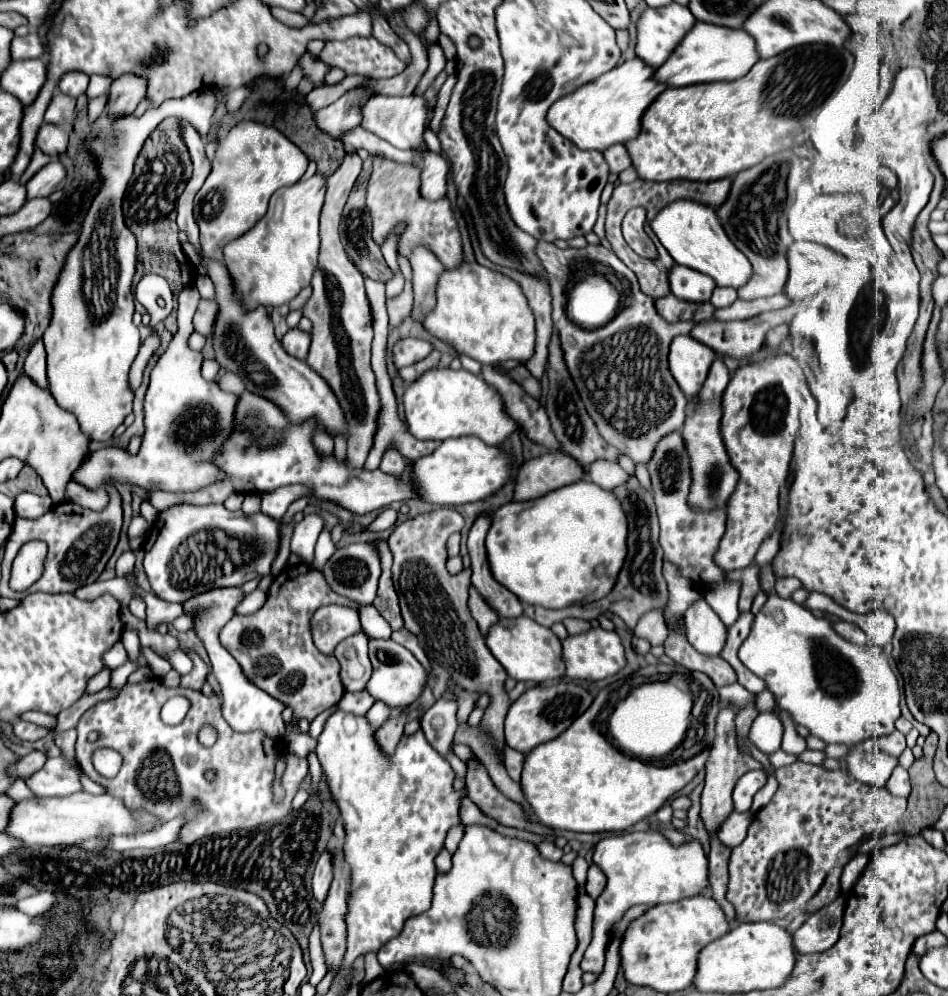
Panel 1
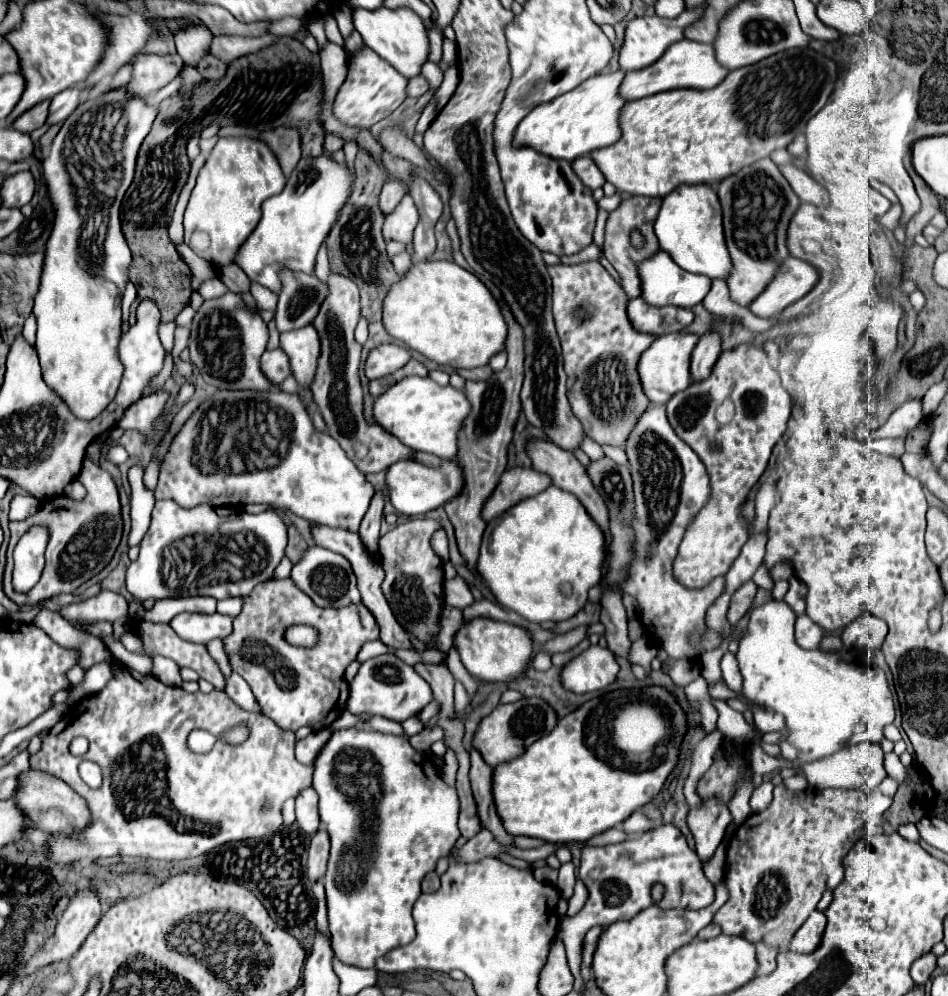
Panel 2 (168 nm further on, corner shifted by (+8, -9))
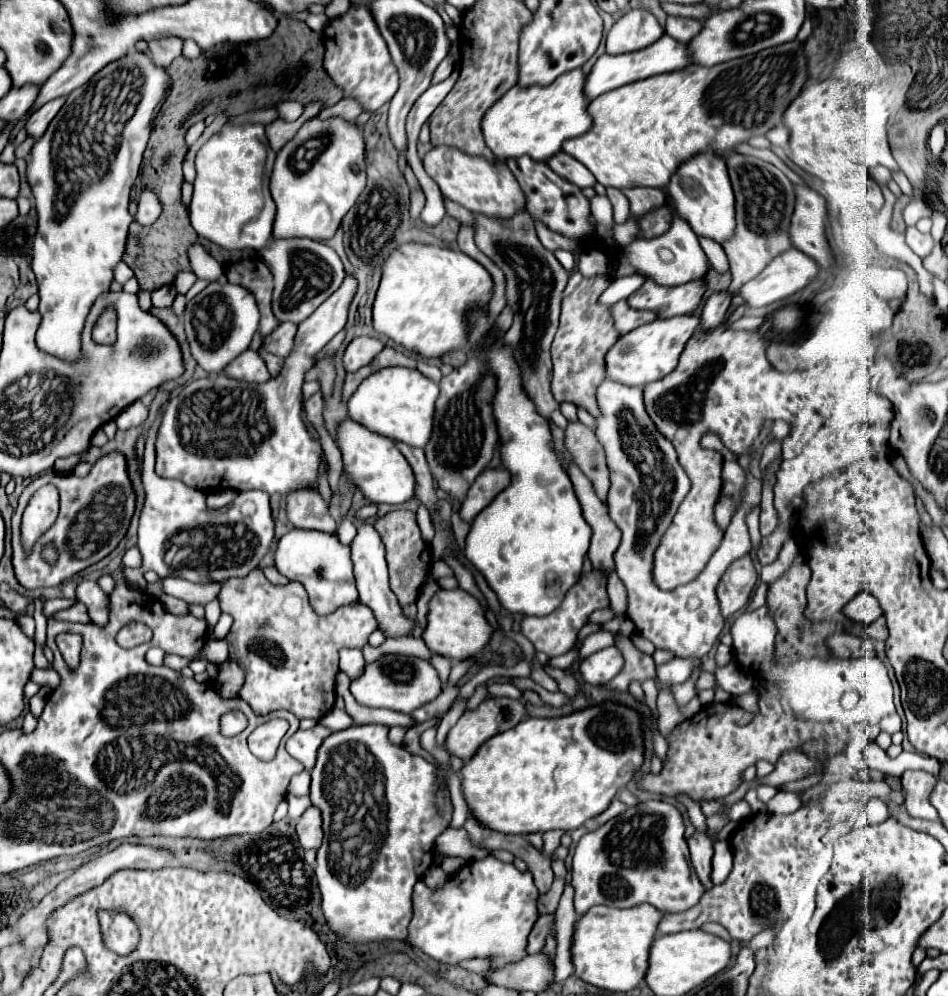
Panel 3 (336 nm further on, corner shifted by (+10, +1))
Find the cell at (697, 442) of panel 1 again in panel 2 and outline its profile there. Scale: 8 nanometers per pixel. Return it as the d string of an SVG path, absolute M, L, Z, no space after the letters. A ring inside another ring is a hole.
M708 332L704 336L700 336L700 342L696 344L694 352L692 352L692 380L700 382L706 380L716 364L716 360L720 358L722 348L720 348L720 336L718 332Z

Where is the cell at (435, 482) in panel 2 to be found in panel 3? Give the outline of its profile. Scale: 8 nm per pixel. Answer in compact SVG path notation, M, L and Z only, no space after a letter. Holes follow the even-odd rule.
M346 418L336 428L336 444L342 454L346 482L360 490L366 500L372 504L402 504L414 496L412 468L390 438L370 432L362 424Z

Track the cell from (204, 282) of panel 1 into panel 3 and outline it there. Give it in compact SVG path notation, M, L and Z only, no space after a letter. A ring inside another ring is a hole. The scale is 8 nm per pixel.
M194 244L194 246L188 250L188 258L190 258L192 272L194 272L198 278L202 278L202 280L216 282L216 280L224 274L222 264L218 264L202 244Z

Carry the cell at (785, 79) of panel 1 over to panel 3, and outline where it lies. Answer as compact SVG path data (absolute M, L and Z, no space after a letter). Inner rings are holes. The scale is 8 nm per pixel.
M798 40L762 50L746 58L736 58L732 62L724 62L712 68L688 66L676 72L650 76L646 80L620 86L590 100L588 114L592 118L592 128L578 138L566 140L562 144L562 150L578 162L582 162L606 188L624 190L648 186L664 190L676 168L690 156L704 150L712 150L720 156L726 156L738 142L746 142L752 136L762 136L776 124L780 124L786 106L800 94L806 82L808 60Z

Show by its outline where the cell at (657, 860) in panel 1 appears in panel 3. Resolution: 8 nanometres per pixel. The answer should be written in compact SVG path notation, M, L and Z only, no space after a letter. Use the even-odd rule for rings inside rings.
M646 800L636 806L630 806L616 818L602 824L600 828L584 834L574 850L570 884L574 888L574 910L578 916L582 916L586 910L590 910L590 906L596 904L612 908L632 908L638 904L652 904L660 912L676 914L696 906L704 894L704 886L700 884L690 864L682 814L678 812L676 806L664 800Z

